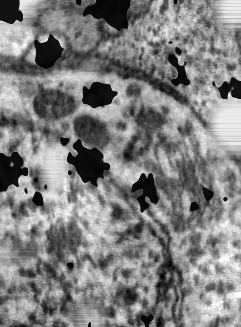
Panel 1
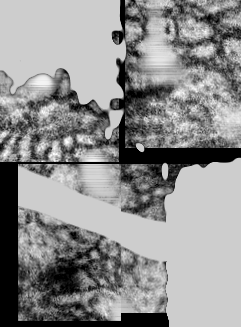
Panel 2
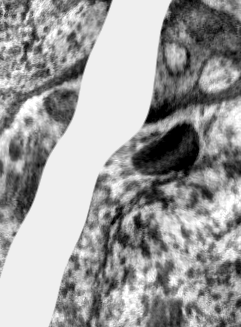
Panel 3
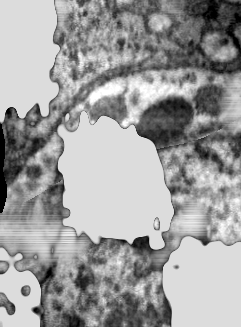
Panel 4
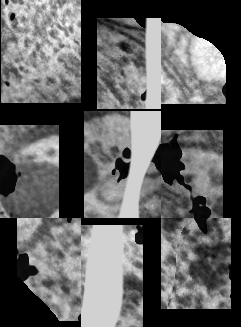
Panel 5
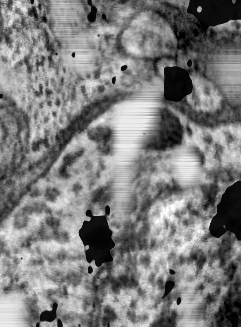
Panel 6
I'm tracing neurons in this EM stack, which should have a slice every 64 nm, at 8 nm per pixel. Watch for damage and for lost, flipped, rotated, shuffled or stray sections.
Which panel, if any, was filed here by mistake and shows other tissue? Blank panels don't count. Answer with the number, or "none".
2

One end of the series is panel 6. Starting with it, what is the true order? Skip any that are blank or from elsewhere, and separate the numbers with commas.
6, 5, 3, 4, 1

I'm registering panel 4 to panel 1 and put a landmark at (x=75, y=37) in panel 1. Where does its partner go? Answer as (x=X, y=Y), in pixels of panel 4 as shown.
(x=194, y=29)

